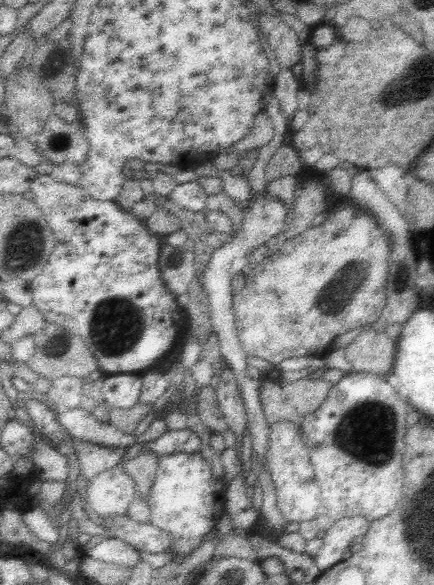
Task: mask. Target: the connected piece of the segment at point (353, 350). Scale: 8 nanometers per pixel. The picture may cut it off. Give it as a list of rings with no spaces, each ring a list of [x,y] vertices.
[[[370,328],[361,330],[345,348],[352,371],[384,375],[394,365],[397,344],[386,331]]]

